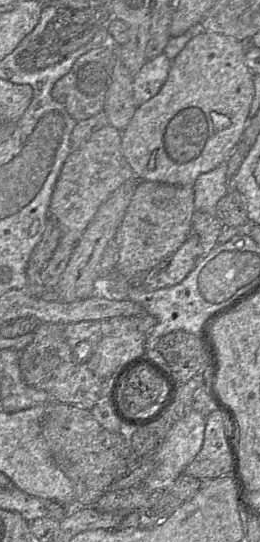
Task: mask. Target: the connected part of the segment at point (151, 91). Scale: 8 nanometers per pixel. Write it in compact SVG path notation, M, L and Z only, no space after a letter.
M164 53L147 60L133 78L133 99L139 107L155 96L167 80L172 61Z

